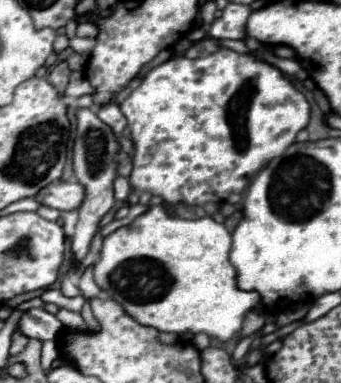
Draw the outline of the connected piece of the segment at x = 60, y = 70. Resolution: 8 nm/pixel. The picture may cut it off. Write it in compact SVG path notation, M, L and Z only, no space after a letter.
M66 63L56 65L56 67L50 71L50 75L48 75L48 81L58 89L60 95L64 95L66 87L68 87L68 75L70 75L70 69L68 69Z

